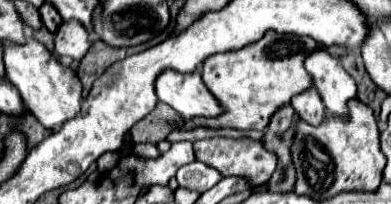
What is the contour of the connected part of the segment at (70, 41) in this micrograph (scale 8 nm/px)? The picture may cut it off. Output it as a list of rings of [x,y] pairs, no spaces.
[[[63,21],[57,29],[57,39],[55,39],[55,53],[57,55],[67,55],[75,61],[81,61],[85,53],[89,51],[91,41],[87,29],[79,25],[77,21]]]

